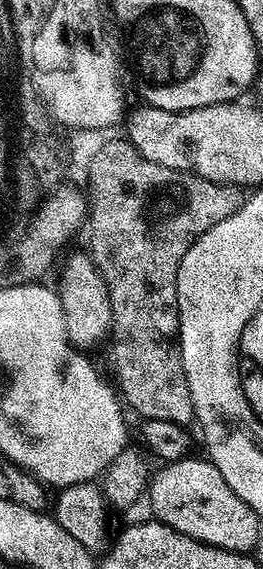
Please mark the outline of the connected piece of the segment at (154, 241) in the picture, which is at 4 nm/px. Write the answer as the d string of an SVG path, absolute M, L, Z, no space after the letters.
M123 136L111 138L108 142L103 142L96 148L95 155L92 156L91 163L87 166L87 184L85 186L89 191L90 205L90 257L92 262L95 263L95 268L99 272L101 280L105 280L105 288L109 292L109 304L111 305L111 333L109 335L109 343L111 342L111 362L115 365L116 379L114 378L114 381L117 383L118 393L128 407L131 405L140 414L140 419L153 422L172 422L184 428L190 427L195 417L195 409L193 408L193 396L189 396L189 388L185 380L183 357L179 354L177 272L181 268L181 260L185 256L185 252L189 252L189 248L201 235L209 232L209 228L213 228L213 224L221 224L221 220L233 216L233 212L240 210L245 201L244 191L238 186L226 186L225 184L210 182L201 176L190 174L188 170L174 170L173 168L165 168L161 164L153 164L153 160L145 160L145 156L141 156L141 152L137 152L137 148L133 148L133 144L128 142L126 137Z

